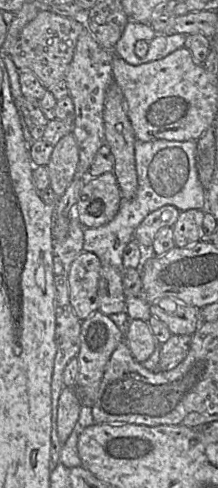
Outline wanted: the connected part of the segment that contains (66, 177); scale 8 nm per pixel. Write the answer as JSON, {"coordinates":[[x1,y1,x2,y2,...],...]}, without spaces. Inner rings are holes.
{"coordinates":[[72,133,63,136,54,145,47,170,50,189,59,198,64,194,75,177,79,162,79,148]]}

